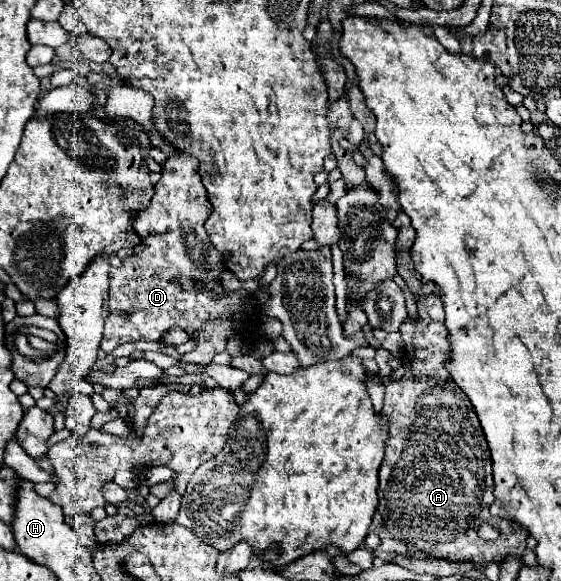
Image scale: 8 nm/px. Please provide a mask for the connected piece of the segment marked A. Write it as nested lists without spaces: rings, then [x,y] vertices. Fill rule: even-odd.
[[[433,293],[425,295],[425,299],[417,299],[417,315],[417,319],[407,317],[399,329],[405,341],[401,357],[405,375],[385,387],[385,403],[381,411],[391,419],[391,439],[385,443],[385,459],[379,469],[379,515],[383,517],[385,529],[393,539],[409,543],[417,551],[423,551],[435,559],[483,565],[489,561],[501,563],[509,555],[521,557],[525,551],[525,539],[529,531],[521,527],[521,535],[517,535],[517,531],[511,529],[511,521],[497,519],[489,513],[489,505],[493,503],[491,451],[481,431],[477,413],[469,403],[469,397],[461,391],[461,387],[453,383],[445,367],[445,363],[449,361],[451,343],[449,331],[445,327],[445,311],[441,297]],[[487,521],[491,521],[491,525],[501,531],[499,539],[485,541],[479,537],[477,529]]]

